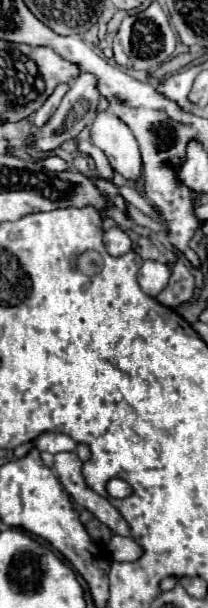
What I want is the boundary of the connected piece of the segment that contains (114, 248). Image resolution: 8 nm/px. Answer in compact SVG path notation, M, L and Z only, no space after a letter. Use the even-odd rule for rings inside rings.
M112 227L104 233L104 245L106 245L106 251L114 257L124 255L132 249L130 237L118 227Z

